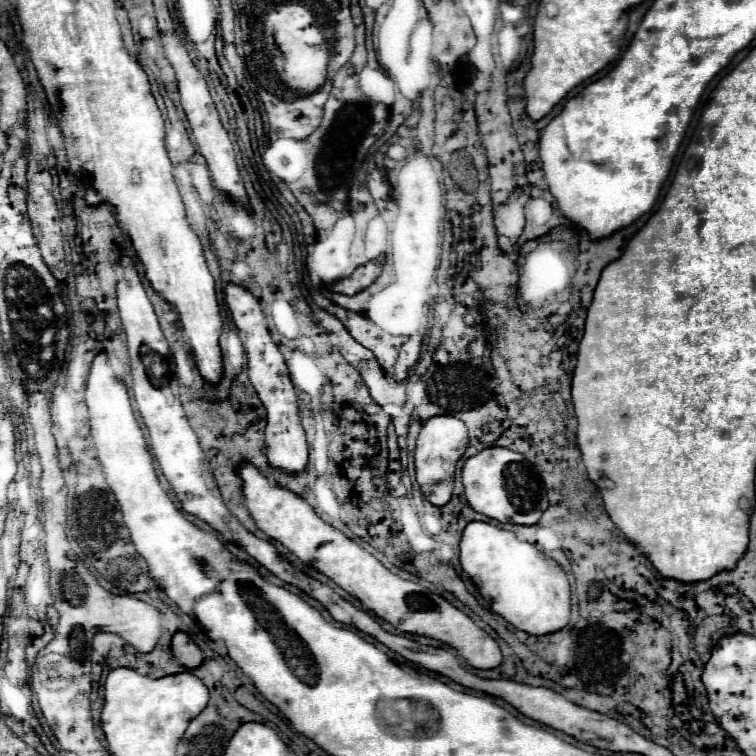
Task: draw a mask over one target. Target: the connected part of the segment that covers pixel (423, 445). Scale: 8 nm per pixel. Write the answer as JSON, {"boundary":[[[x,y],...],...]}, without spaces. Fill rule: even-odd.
{"boundary":[[[433,416],[423,424],[415,448],[415,472],[417,472],[417,482],[431,504],[445,506],[451,500],[455,464],[465,454],[467,446],[469,446],[467,428],[461,420],[453,416]]]}

